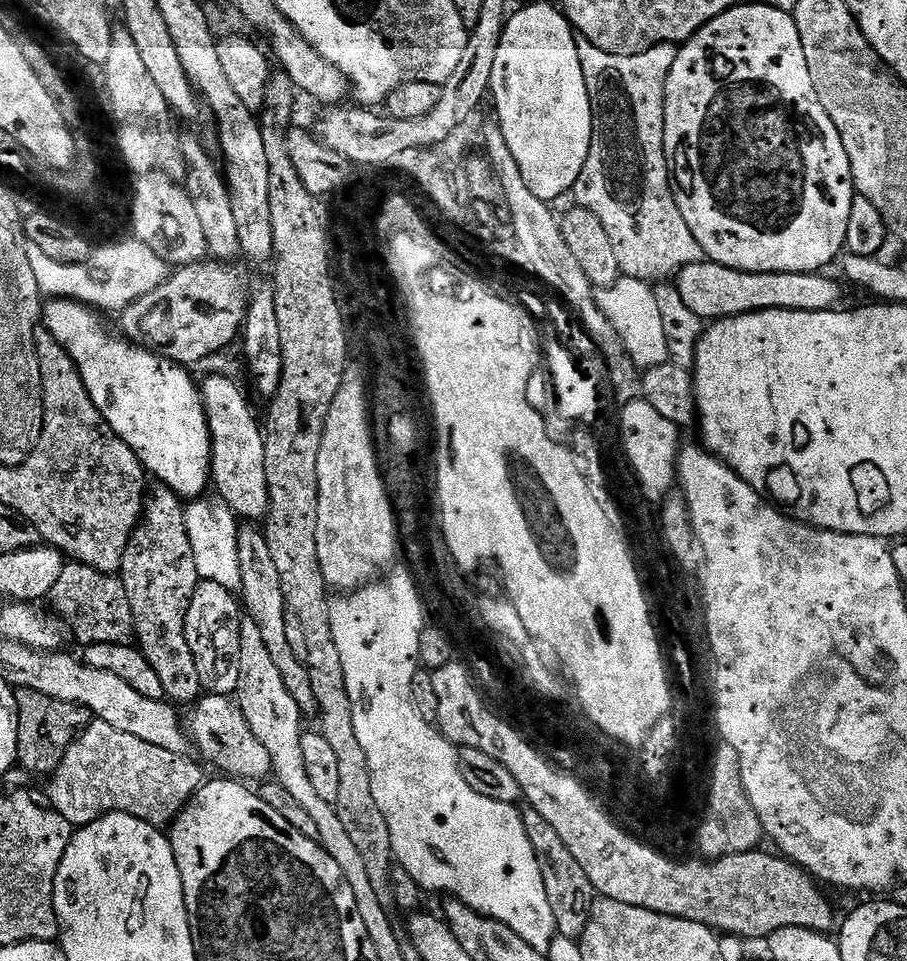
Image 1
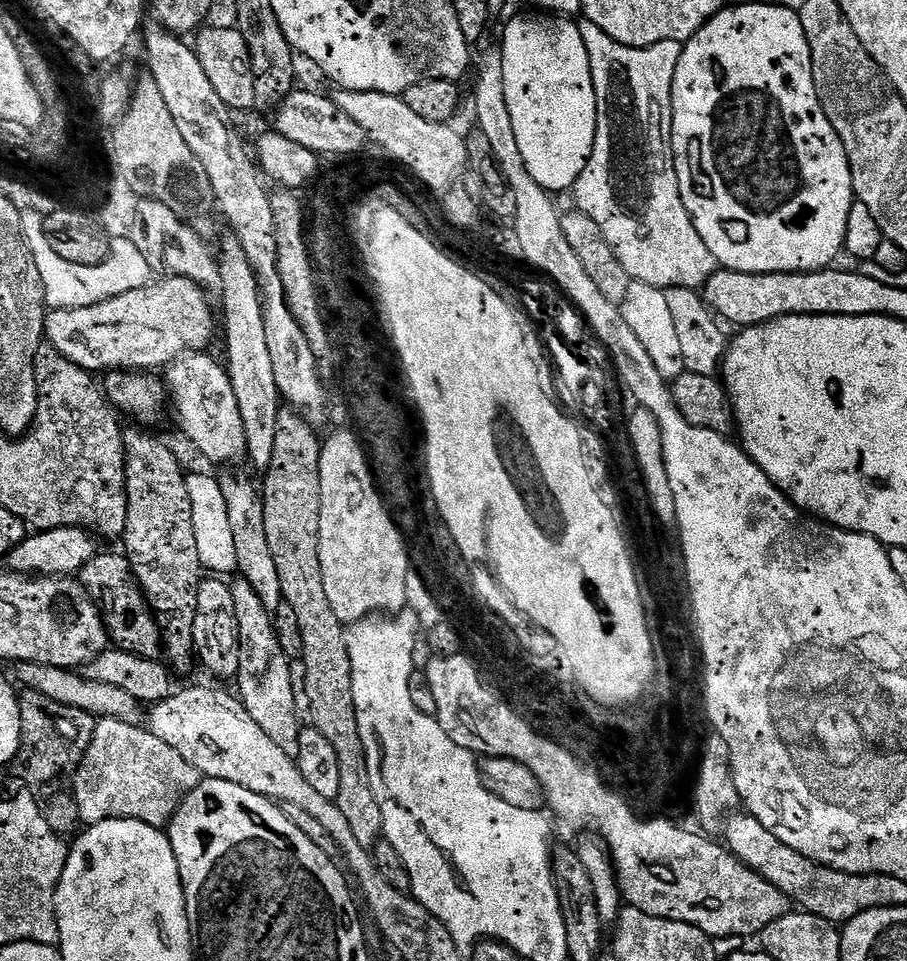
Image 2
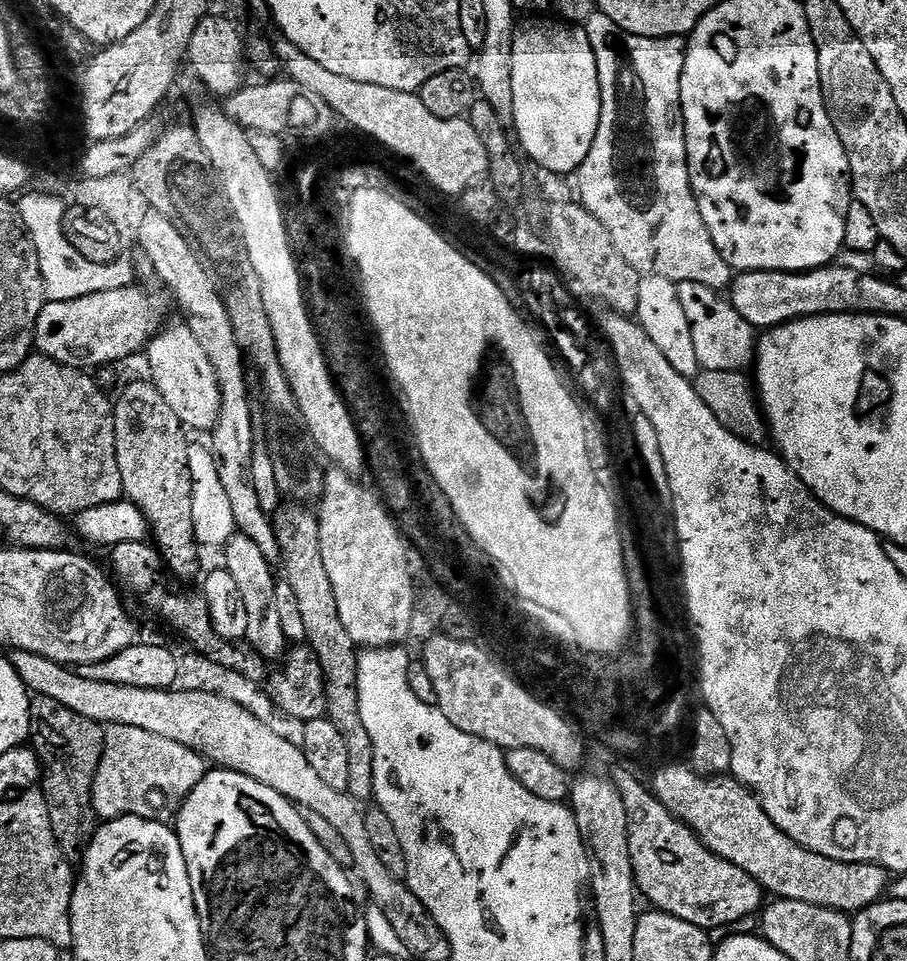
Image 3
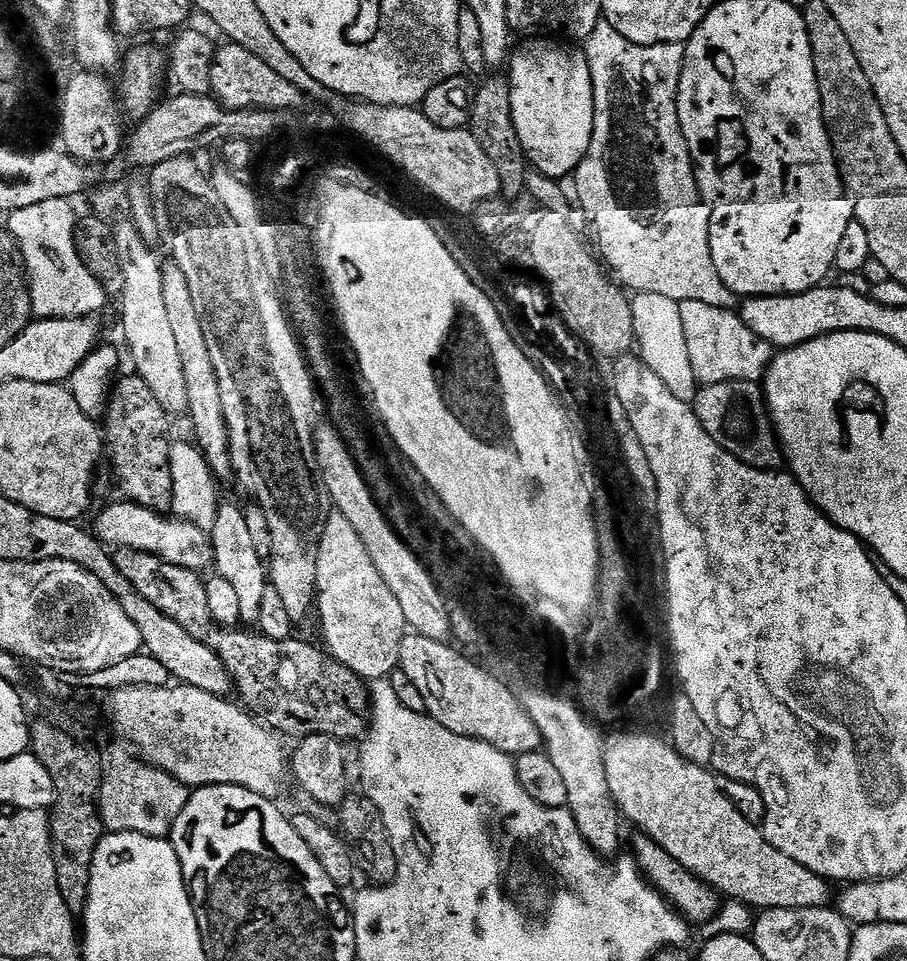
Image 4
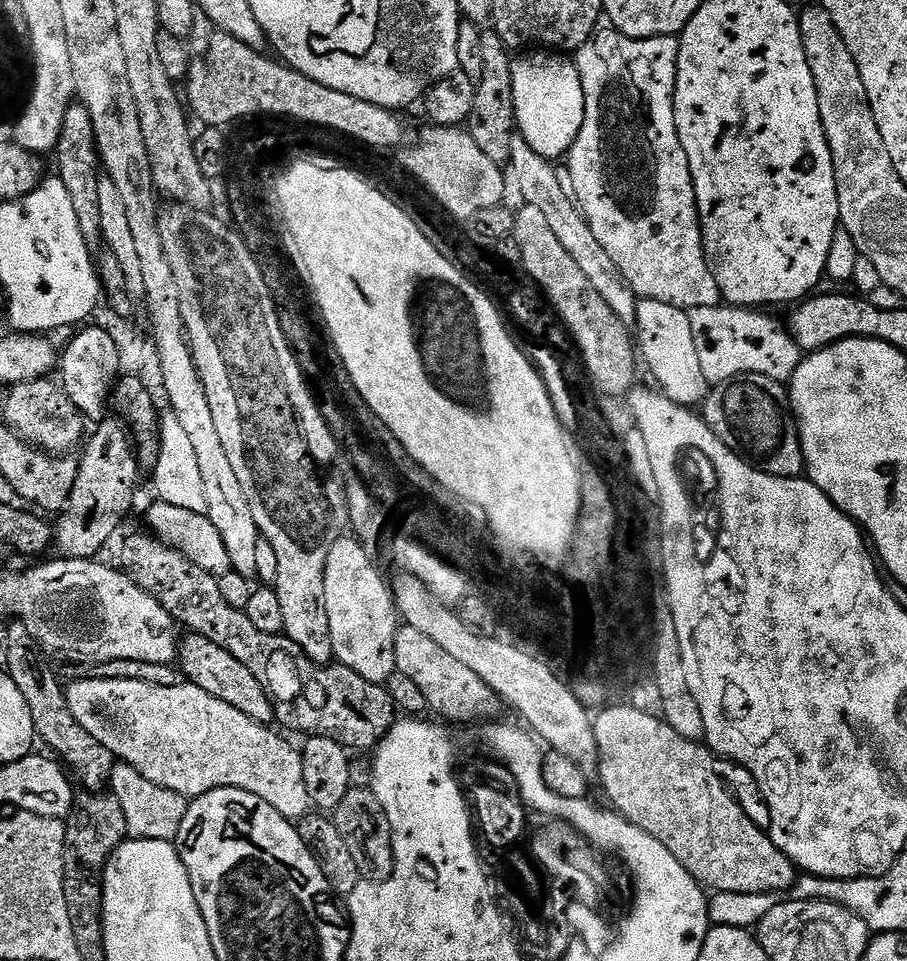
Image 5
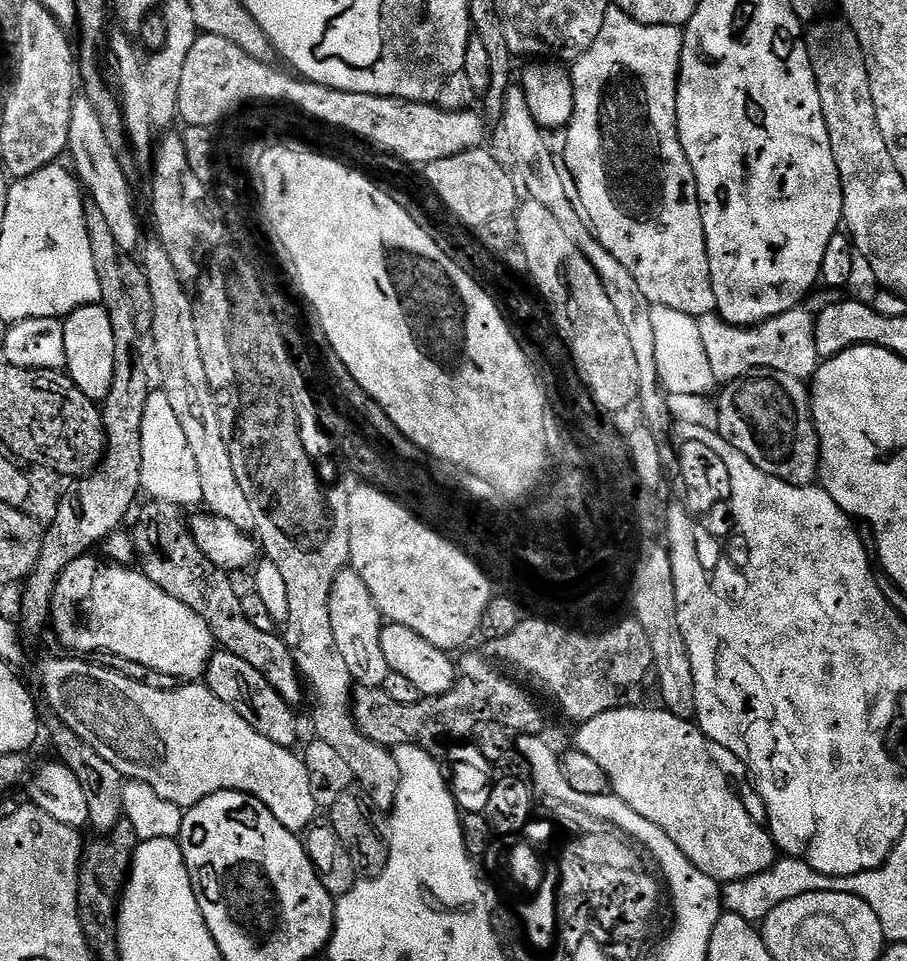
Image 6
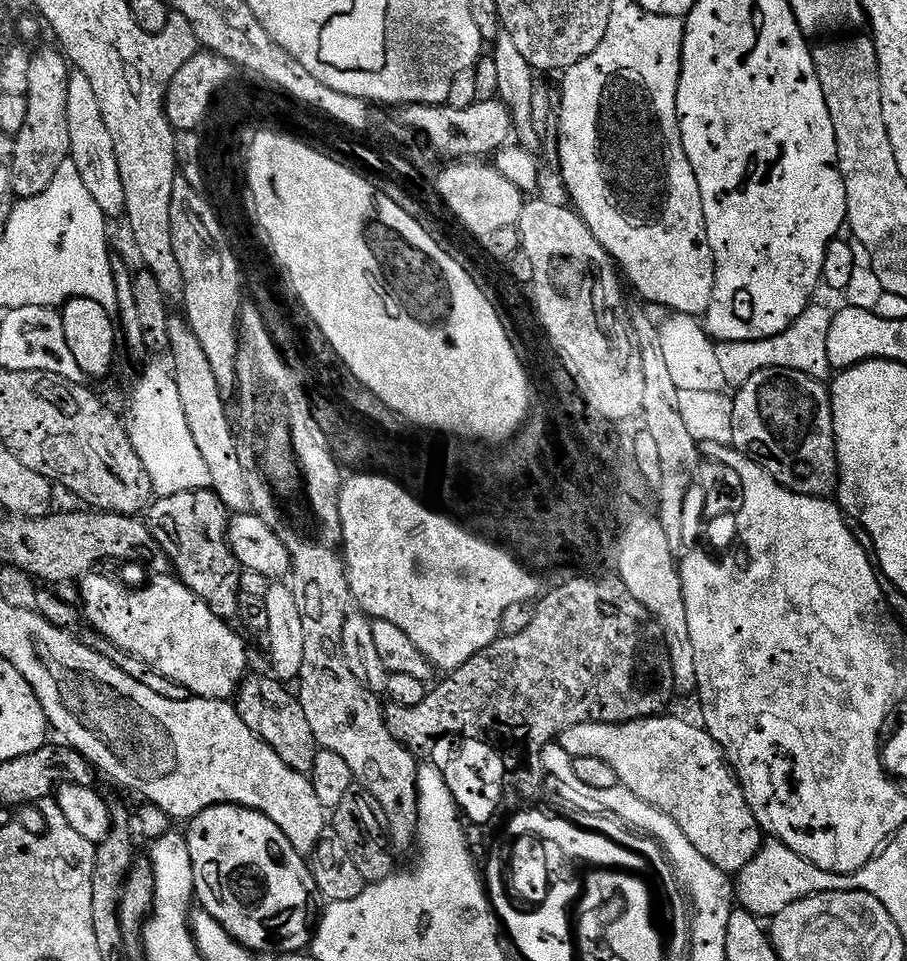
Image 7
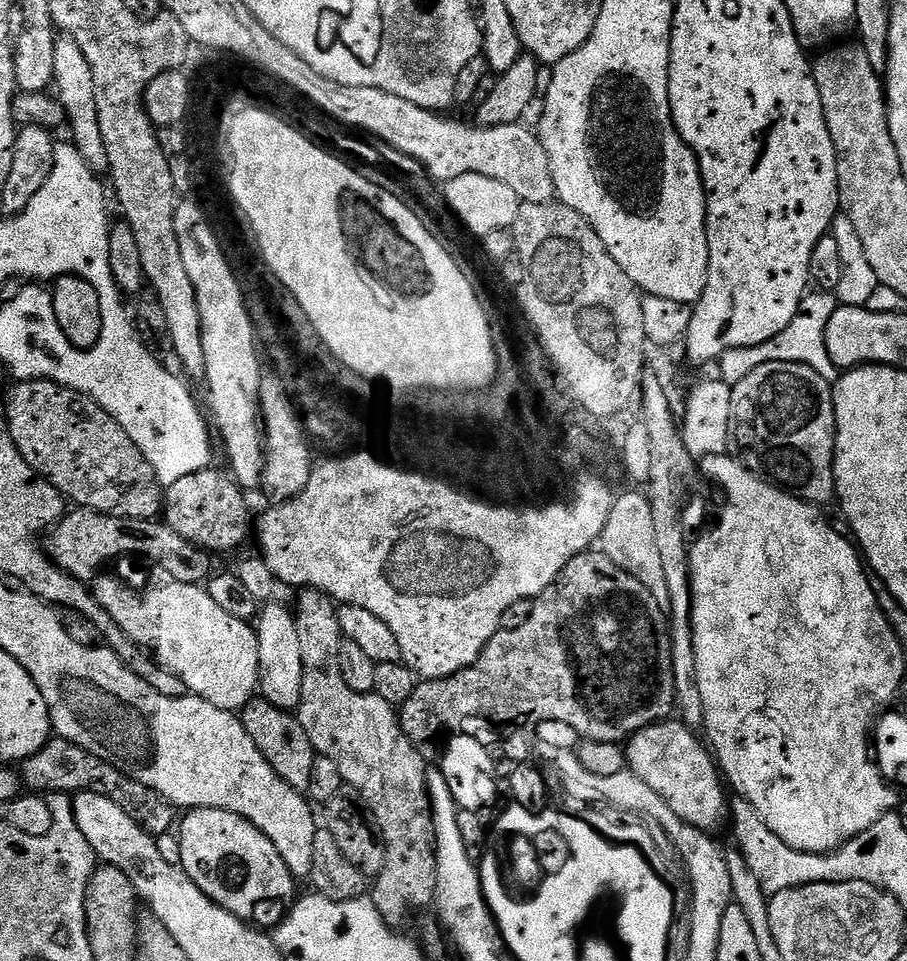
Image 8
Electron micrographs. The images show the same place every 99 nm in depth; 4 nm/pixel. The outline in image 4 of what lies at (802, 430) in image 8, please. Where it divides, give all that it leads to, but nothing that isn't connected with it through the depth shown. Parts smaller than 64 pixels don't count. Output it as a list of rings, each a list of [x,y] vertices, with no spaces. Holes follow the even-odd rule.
[[[731,380],[703,385],[697,391],[694,411],[700,425],[734,458],[751,468],[763,472],[779,469],[785,463],[780,437],[772,425],[772,413],[768,411],[768,398],[755,380]]]

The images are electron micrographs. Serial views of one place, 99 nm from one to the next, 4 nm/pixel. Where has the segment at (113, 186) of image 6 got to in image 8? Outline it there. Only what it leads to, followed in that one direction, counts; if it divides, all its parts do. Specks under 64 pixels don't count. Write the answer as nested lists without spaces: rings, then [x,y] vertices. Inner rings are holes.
[[[61,35],[54,46],[54,74],[52,75],[54,95],[64,108],[67,123],[72,124],[71,143],[76,145],[78,154],[90,166],[93,172],[104,174],[108,172],[106,146],[102,142],[102,130],[98,130],[98,110],[94,102],[94,74],[90,74],[90,64],[82,50],[78,50],[78,42],[69,36]]]

